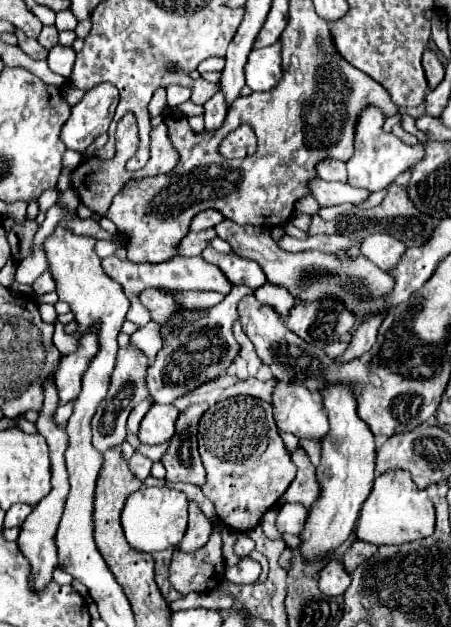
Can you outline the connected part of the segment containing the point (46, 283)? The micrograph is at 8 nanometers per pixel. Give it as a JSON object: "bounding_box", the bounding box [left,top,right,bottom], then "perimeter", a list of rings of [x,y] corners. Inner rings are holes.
{"bounding_box":[32,272,56,294],"perimeter":[[[50,272],[40,274],[40,278],[36,278],[36,282],[32,284],[32,290],[34,290],[34,294],[46,294],[46,292],[56,290],[56,284],[54,284]]]}

